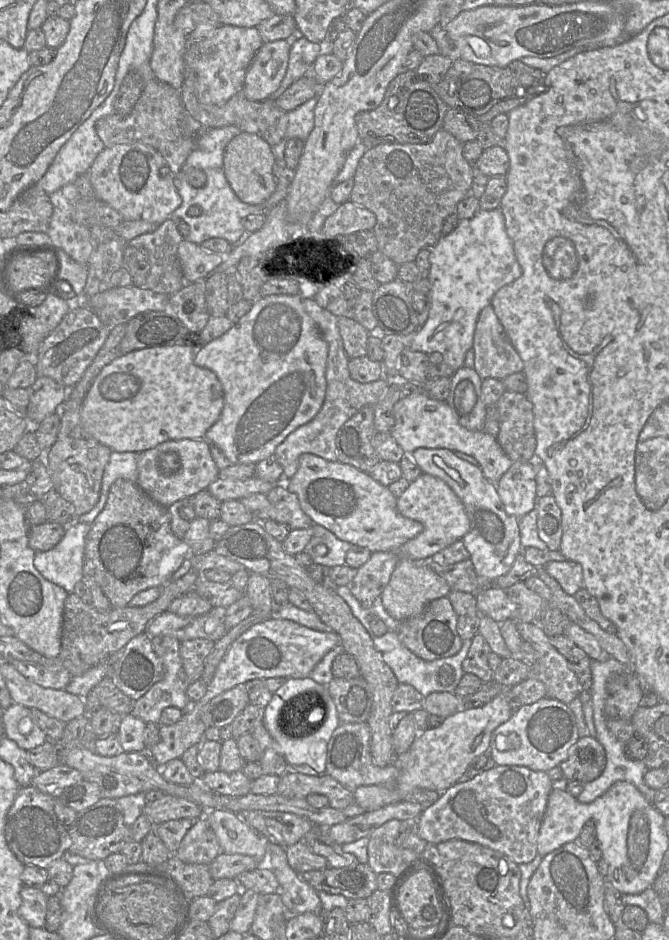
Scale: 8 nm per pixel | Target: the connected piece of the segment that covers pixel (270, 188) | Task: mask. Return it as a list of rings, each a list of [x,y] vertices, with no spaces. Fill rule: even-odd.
[[[242,131],[227,144],[222,168],[232,190],[242,202],[261,205],[276,189],[276,179],[273,174],[275,164],[272,147],[260,136]]]

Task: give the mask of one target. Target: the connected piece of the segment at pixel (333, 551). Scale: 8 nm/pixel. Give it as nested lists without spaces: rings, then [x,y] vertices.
[[[314,524],[312,527],[313,536],[304,548],[312,562],[329,568],[344,565],[352,544],[340,540],[323,526]]]

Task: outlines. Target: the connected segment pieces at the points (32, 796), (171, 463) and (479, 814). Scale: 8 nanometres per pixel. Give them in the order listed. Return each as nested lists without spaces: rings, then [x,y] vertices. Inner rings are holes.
[[[32,785],[19,788],[6,815],[5,838],[17,859],[26,865],[48,868],[52,862],[63,858],[70,847],[68,827],[63,826],[54,812],[55,798]]]
[[[205,438],[163,442],[139,453],[137,467],[137,485],[152,500],[166,508],[176,501],[193,498],[201,490],[207,489],[218,478],[220,471]]]
[[[495,765],[440,793],[438,800],[416,819],[417,833],[429,845],[452,839],[475,842],[505,854],[518,865],[525,864],[538,854],[538,833],[552,789],[552,781],[545,771],[533,771],[525,766]]]

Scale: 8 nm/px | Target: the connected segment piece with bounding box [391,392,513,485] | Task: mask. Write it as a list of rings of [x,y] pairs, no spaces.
[[[424,392],[401,398],[394,405],[393,413],[395,423],[391,435],[405,453],[412,454],[420,447],[466,453],[477,460],[483,475],[495,485],[513,463],[495,437],[484,430],[468,430],[459,423],[447,402],[432,399]]]

